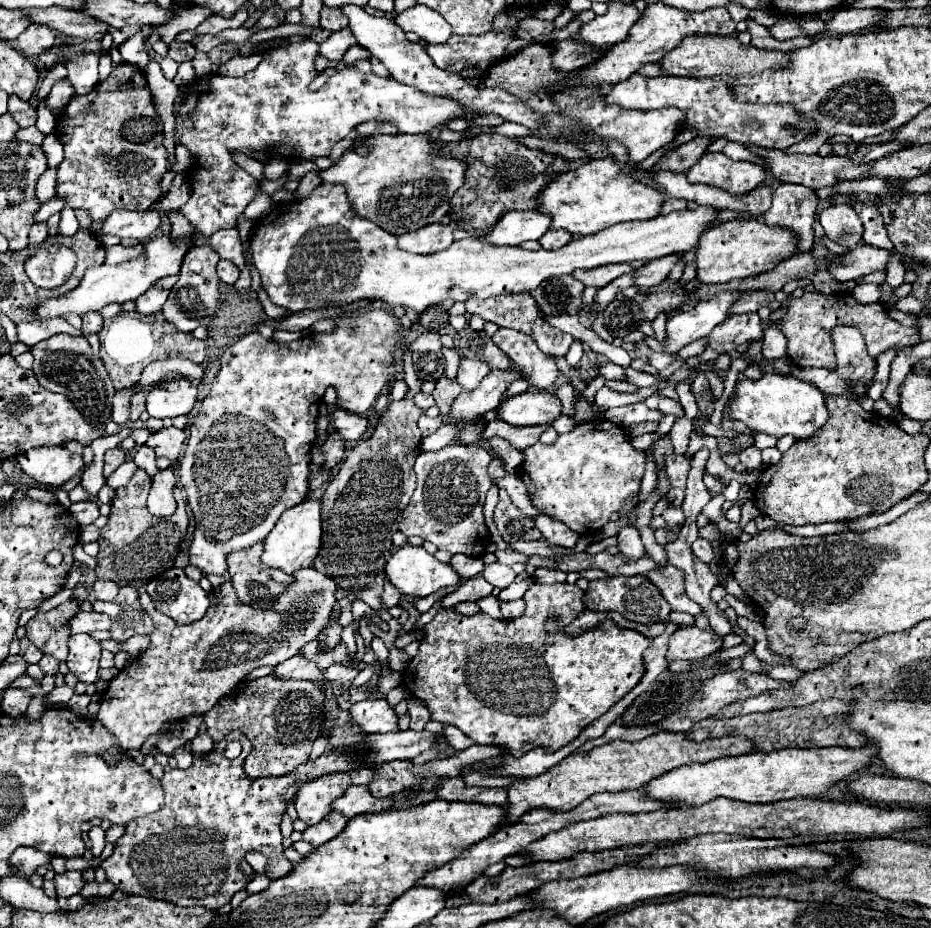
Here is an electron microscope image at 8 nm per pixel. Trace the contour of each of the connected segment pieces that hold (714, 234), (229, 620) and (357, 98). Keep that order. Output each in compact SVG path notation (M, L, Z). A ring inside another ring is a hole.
M734 220L726 224L718 224L718 228L706 230L694 254L696 264L696 280L702 284L724 284L736 278L750 278L766 272L766 264L770 260L778 260L778 256L786 256L794 248L794 236L784 228L770 228L762 224L762 220Z
M312 566L294 574L294 578L296 582L290 584L288 590L282 592L282 596L278 596L276 606L270 608L268 612L258 612L256 608L242 604L238 596L234 596L232 582L226 580L218 590L218 602L214 600L214 594L210 594L212 604L204 614L204 618L186 626L180 626L172 618L158 612L148 594L140 595L142 608L151 616L156 626L154 632L150 634L150 646L140 658L136 658L114 680L108 682L108 690L102 696L102 704L98 712L98 720L102 720L102 724L116 736L116 744L124 750L140 748L144 740L150 734L158 732L164 722L184 720L192 714L204 714L212 710L214 704L222 696L226 696L226 692L230 692L230 688L234 688L252 668L276 666L282 660L296 656L306 642L316 640L322 628L328 624L328 616L334 608L336 584L332 578L328 578L322 572L316 572ZM214 662L216 662L216 680L204 680L210 674Z
M308 38L296 40L288 48L268 50L260 66L240 78L214 74L212 88L208 90L204 88L198 92L190 90L184 94L182 106L178 108L178 114L176 114L174 144L184 146L192 154L195 165L189 175L190 188L192 188L190 200L178 212L188 218L188 222L196 228L198 234L210 238L214 232L222 228L234 228L238 216L244 214L244 208L256 196L258 180L252 178L242 166L234 162L234 152L254 158L254 154L258 152L274 150L276 154L282 154L282 156L292 156L292 158L298 156L304 160L312 160L316 156L328 156L332 146L338 140L342 140L358 124L368 122L368 120L390 122L402 134L424 134L430 128L438 124L446 124L452 118L462 118L460 106L450 98L426 96L424 92L398 84L392 78L380 78L374 72L364 74L352 68L340 70L338 74L328 78L328 82L318 92L310 92L308 84L320 74L314 64L316 56L318 56L318 44L314 40L308 40Z

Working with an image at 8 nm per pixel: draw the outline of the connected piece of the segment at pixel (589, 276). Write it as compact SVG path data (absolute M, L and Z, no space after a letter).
M606 264L606 266L598 266L598 268L590 268L590 270L574 270L572 276L576 280L580 280L584 286L602 288L602 286L610 284L610 280L614 280L630 270L632 270L630 264Z

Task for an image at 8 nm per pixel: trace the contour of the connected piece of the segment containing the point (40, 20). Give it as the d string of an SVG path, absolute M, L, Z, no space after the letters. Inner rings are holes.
M24 8L22 12L30 18L30 22L50 26L52 30L72 38L102 40L102 34L106 32L106 24L86 16L84 12L68 8Z

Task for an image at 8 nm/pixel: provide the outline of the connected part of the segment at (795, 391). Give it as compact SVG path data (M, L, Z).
M764 374L758 382L748 382L746 378L736 384L736 398L732 402L732 418L742 420L752 432L764 432L774 438L782 436L794 436L796 440L810 440L822 426L828 422L828 410L826 410L826 398L824 394L804 380L798 380L794 376L780 376L780 374Z

